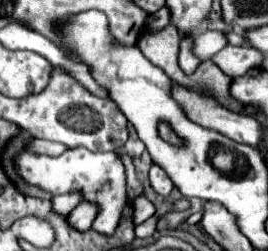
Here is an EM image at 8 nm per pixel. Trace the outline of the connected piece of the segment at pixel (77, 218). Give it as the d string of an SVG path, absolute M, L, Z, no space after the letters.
M83 201L67 215L67 221L71 227L75 227L79 231L87 231L87 229L91 229L91 223L95 221L95 213L99 213L99 207L91 205L89 201Z

